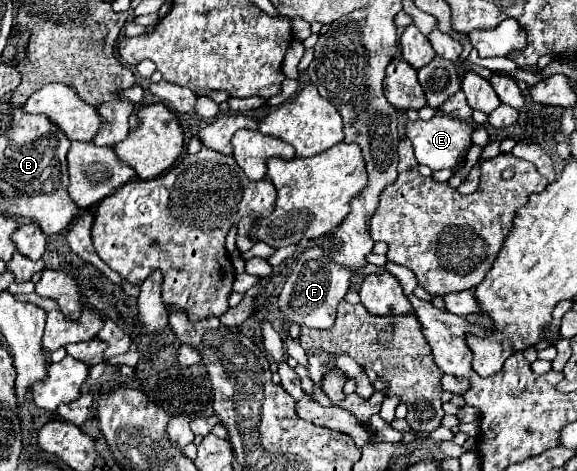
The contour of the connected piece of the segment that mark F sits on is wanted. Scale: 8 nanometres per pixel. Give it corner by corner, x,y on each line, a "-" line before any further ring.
314,245
306,249
296,265
292,275
288,277
282,293
280,293
280,311
286,321
316,327
316,329
330,329
334,325
334,311
338,303
344,299
344,293
350,287
352,271
332,259
328,259
322,251
322,247

